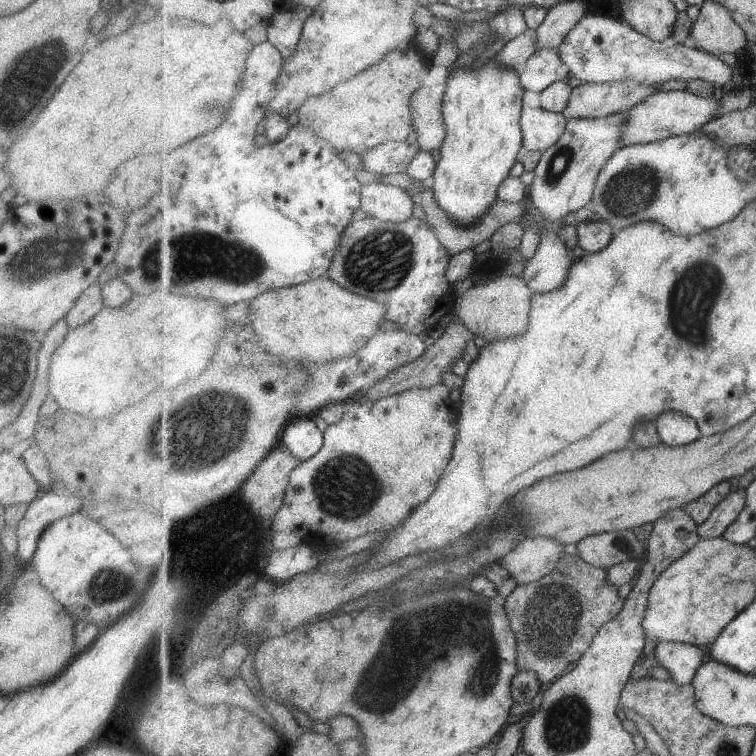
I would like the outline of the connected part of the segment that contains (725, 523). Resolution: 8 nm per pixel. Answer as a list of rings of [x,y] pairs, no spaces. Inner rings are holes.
[[[738,488],[730,493],[725,500],[711,513],[711,516],[698,525],[701,539],[715,539],[723,537],[729,528],[747,506],[747,489]]]

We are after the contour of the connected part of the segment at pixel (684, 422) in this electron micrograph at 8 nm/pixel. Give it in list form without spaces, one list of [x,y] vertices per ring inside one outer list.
[[[681,411],[663,412],[657,418],[659,434],[665,444],[674,447],[684,447],[702,437],[698,422]]]

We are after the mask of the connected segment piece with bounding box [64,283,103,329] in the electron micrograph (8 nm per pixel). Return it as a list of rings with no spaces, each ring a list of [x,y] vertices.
[[[93,283],[81,292],[73,306],[69,308],[69,312],[65,314],[64,319],[67,328],[72,329],[91,320],[91,317],[95,316],[102,307],[100,285]]]

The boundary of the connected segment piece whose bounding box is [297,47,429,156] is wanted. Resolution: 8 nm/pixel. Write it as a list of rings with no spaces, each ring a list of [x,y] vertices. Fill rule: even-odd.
[[[402,47],[391,51],[353,78],[337,84],[321,96],[311,96],[297,110],[299,122],[334,144],[336,150],[362,156],[379,144],[403,142],[411,132],[416,132],[409,102],[421,88],[419,76],[429,66],[428,59],[419,48]]]

